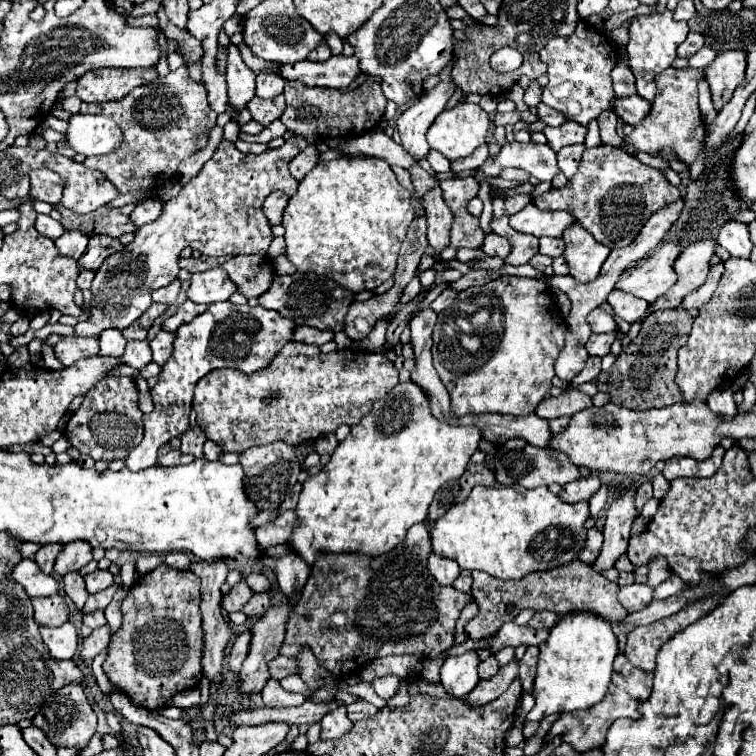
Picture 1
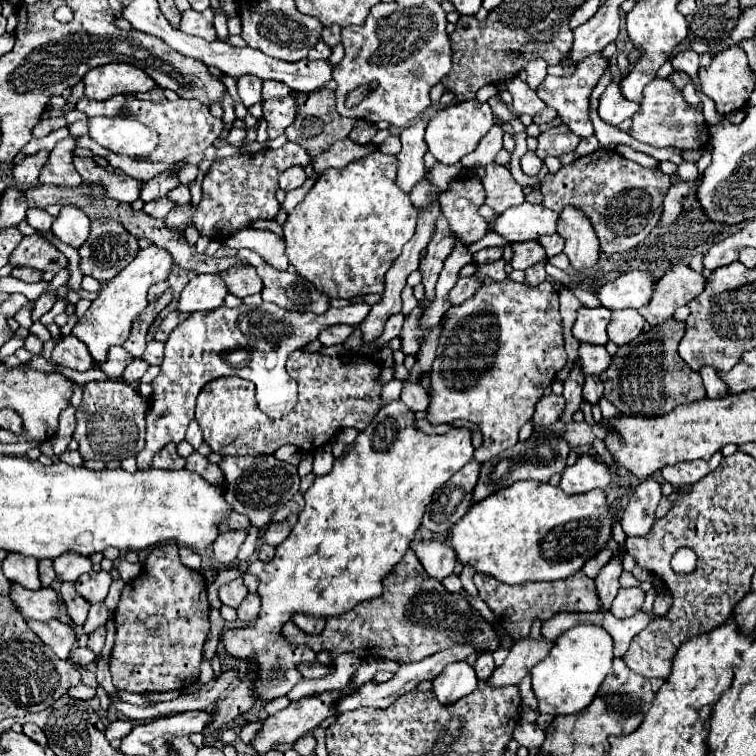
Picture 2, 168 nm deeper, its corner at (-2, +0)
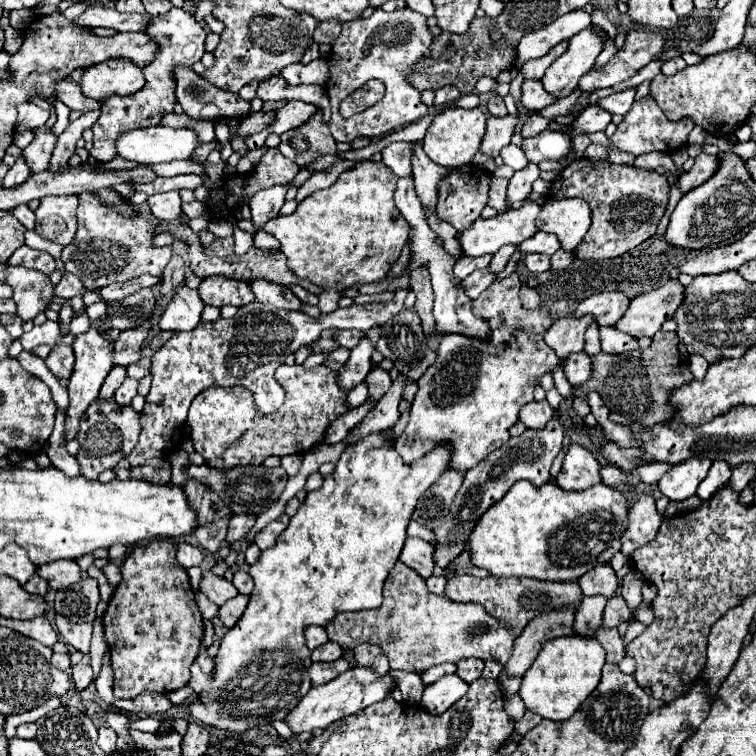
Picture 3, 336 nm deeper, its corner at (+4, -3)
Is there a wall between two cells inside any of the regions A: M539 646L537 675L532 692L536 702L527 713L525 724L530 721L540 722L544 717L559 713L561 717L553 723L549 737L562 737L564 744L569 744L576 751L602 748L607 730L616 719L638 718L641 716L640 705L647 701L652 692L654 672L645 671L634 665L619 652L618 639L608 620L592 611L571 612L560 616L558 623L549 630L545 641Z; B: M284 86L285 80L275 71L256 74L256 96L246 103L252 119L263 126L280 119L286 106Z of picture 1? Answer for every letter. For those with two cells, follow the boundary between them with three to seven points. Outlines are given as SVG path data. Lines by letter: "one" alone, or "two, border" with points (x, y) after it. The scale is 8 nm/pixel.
A: two, border (619, 652), (612, 662), (612, 674), (604, 697), (589, 708), (567, 711), (561, 714)
B: two, border (282, 94), (277, 94), (271, 98), (255, 96)

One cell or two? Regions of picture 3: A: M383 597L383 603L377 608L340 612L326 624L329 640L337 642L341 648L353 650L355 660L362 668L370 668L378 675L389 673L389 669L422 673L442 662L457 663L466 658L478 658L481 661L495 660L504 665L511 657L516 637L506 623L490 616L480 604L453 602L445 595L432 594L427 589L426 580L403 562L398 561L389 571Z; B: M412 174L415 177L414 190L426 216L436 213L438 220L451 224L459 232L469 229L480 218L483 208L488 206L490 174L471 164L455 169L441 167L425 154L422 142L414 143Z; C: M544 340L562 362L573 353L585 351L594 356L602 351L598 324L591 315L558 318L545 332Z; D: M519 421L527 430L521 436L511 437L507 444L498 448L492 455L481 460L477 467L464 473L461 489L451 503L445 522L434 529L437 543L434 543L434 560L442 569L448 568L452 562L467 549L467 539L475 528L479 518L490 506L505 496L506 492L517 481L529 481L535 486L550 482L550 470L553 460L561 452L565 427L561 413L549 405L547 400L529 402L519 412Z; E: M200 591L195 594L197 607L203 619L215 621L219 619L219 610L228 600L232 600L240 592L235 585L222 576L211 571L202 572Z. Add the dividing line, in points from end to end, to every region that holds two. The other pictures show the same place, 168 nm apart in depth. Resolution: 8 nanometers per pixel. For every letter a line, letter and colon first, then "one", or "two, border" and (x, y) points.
A: two, border (352, 649), (361, 643), (378, 645), (382, 649), (390, 668)
B: two, border (450, 169), (437, 185), (436, 212)
C: two, border (596, 323), (593, 323), (584, 332), (584, 350)
D: two, border (557, 411), (543, 427), (527, 429)
E: two, border (200, 592), (210, 600), (219, 607)

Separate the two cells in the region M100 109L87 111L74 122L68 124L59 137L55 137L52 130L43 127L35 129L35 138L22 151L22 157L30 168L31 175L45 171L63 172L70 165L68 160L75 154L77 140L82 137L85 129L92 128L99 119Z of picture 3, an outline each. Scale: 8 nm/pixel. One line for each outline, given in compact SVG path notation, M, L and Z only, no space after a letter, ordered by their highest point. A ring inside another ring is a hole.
M94 109L83 113L74 122L68 124L66 130L57 137L55 149L53 149L53 155L49 161L48 172L63 172L64 169L70 166L67 162L76 153L77 140L82 137L85 129L92 128L99 116L100 109Z
M44 125L35 129L34 132L34 140L22 151L22 157L30 168L31 175L48 169L57 142L57 137L54 136L52 130Z

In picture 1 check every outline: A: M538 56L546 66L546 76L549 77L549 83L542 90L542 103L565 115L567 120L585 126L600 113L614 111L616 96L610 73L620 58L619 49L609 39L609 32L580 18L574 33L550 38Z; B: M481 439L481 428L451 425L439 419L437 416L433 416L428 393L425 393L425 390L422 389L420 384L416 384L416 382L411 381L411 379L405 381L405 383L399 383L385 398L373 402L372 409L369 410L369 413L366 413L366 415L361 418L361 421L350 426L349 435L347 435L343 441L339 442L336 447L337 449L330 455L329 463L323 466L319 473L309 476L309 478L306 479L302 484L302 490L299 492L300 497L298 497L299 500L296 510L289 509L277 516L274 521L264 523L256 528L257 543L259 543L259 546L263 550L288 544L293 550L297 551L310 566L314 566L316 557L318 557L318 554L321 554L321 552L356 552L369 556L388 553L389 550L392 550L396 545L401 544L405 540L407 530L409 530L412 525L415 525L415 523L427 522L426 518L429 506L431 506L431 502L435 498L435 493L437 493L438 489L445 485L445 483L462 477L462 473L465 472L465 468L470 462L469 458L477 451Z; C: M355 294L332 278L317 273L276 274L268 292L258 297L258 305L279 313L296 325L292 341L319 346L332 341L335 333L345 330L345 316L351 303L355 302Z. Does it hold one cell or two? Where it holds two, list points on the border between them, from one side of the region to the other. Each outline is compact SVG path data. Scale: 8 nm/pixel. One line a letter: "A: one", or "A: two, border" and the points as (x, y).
A: one
B: two, border (296, 510), (297, 519), (288, 543)
C: two, border (296, 326), (309, 324), (316, 328), (327, 329), (333, 334)

